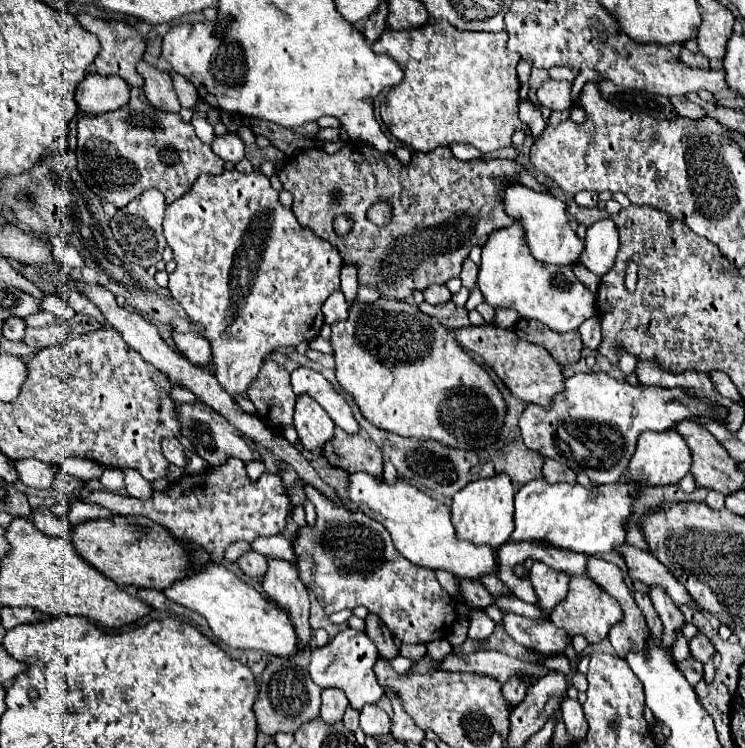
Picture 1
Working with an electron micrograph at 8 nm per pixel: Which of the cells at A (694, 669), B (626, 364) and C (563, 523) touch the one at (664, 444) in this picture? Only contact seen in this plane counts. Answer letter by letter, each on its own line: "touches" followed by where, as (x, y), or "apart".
A: apart
B: apart
C: touches (635, 481)

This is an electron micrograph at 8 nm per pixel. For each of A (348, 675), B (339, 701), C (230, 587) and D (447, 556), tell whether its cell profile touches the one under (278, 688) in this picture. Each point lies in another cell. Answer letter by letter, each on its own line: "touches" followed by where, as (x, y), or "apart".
A: touches (310, 674)
B: touches (320, 702)
C: touches (287, 655)
D: apart

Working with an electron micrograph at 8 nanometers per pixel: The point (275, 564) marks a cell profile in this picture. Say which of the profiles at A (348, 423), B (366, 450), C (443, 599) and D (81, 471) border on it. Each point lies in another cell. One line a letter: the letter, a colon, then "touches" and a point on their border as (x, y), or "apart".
A: apart
B: apart
C: touches (300, 578)
D: apart

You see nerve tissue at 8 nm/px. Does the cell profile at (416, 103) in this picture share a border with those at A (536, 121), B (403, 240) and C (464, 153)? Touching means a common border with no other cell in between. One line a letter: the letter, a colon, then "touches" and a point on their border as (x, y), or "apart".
A: touches (520, 118)
B: touches (433, 149)
C: touches (468, 144)

